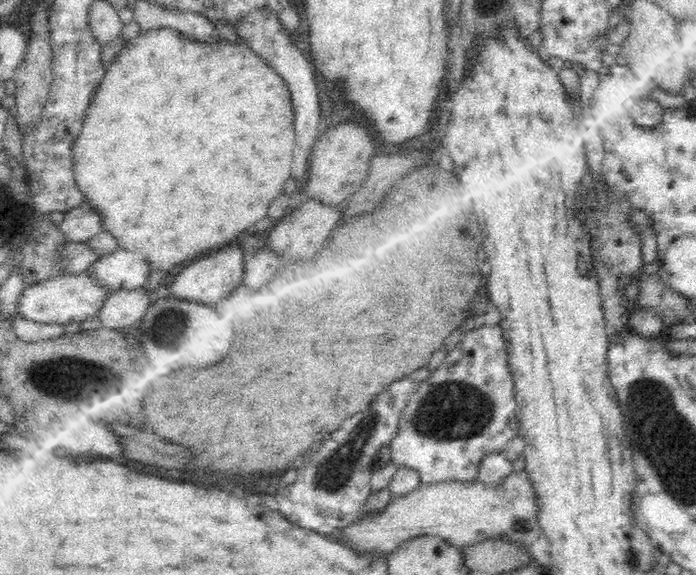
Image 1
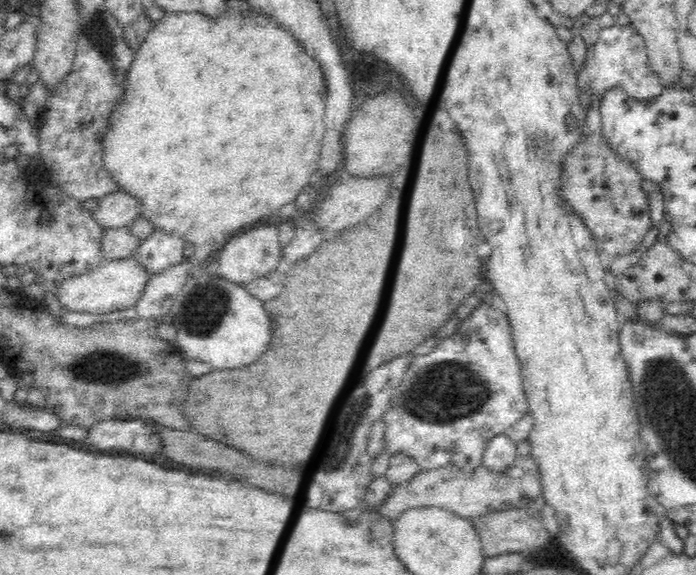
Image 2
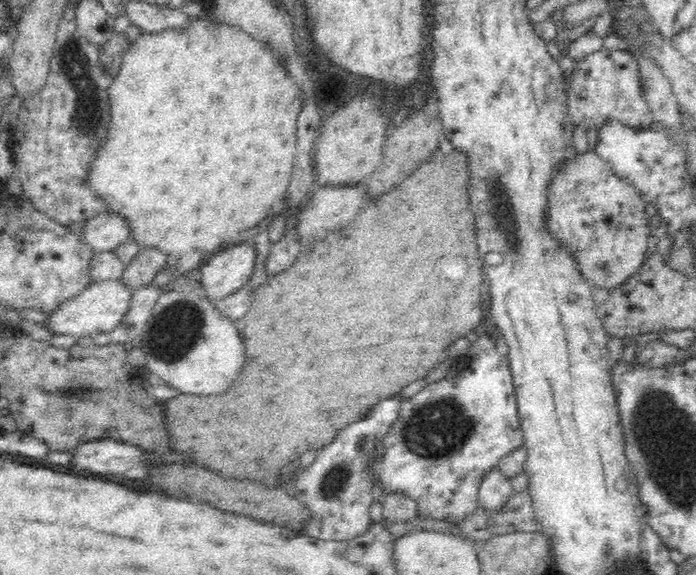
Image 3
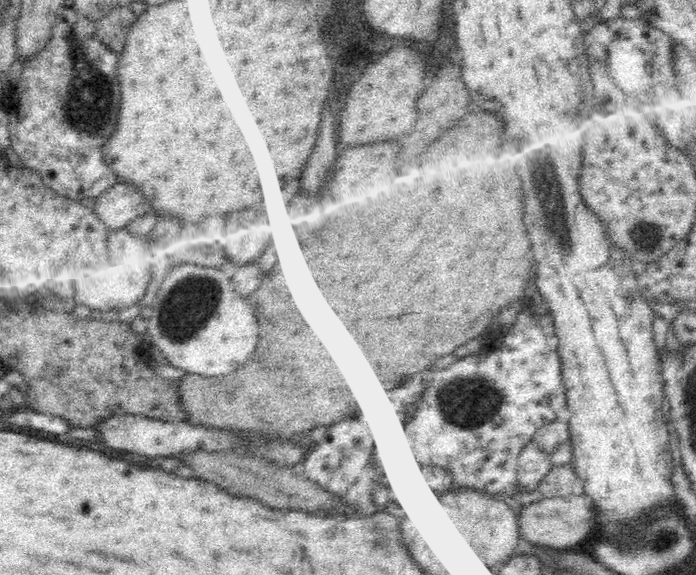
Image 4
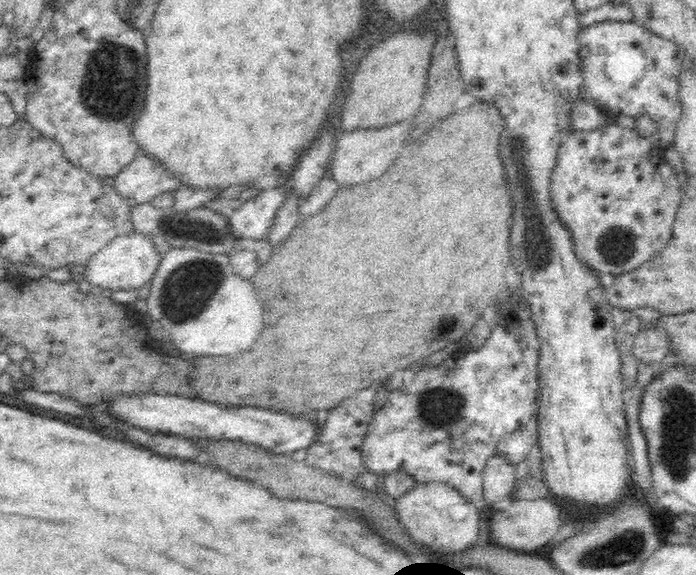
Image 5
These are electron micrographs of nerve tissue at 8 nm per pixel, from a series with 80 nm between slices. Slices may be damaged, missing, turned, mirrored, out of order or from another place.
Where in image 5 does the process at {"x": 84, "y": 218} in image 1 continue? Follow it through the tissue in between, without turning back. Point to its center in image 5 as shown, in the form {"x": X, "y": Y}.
{"x": 147, "y": 177}

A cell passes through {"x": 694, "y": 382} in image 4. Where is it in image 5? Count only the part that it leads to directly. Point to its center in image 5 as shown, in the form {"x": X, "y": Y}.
{"x": 685, "y": 473}

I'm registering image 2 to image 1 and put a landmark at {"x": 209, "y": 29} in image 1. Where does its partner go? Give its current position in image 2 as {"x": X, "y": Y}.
{"x": 231, "y": 15}

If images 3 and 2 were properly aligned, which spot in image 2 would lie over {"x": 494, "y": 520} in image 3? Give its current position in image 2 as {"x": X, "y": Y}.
{"x": 499, "y": 491}

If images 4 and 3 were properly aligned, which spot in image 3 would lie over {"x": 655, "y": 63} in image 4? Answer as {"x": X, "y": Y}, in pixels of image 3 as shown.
{"x": 631, "y": 89}

